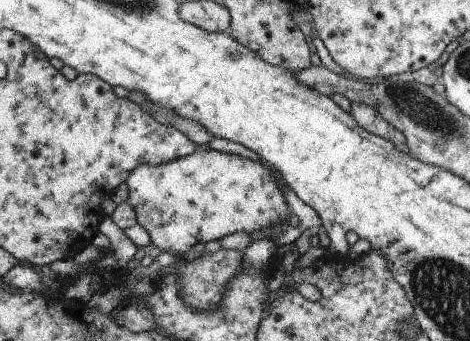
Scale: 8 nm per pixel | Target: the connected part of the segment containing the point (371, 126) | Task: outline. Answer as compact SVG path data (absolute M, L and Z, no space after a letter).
M350 101L350 109L352 109L352 117L354 117L358 127L394 143L394 147L398 147L400 153L408 153L408 149L404 145L404 135L398 129L394 129L390 123L386 123L376 111L372 110L372 107Z

